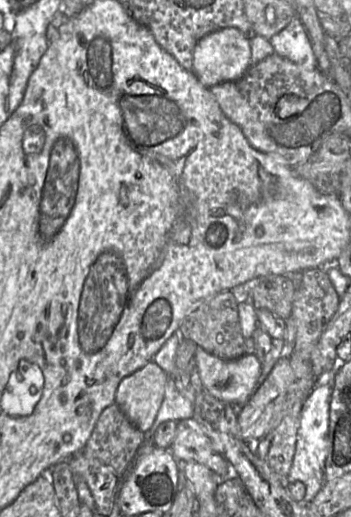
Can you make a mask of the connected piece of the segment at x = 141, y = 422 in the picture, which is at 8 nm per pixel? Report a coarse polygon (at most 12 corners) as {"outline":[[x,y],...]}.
{"outline":[[152,361],[120,382],[115,404],[151,429],[169,379]]}

